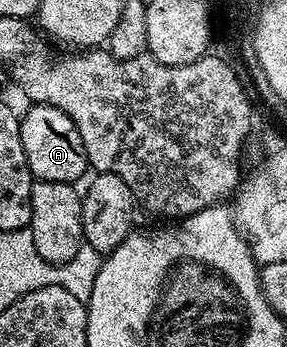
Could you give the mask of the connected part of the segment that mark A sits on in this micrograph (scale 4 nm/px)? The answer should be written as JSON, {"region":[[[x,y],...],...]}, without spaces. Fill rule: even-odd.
{"region":[[[31,104],[28,112],[22,113],[19,125],[21,126],[21,146],[25,146],[25,158],[29,162],[29,170],[35,180],[48,180],[49,182],[65,182],[75,184],[83,176],[83,171],[88,171],[89,165],[85,146],[81,142],[81,134],[77,134],[77,126],[73,126],[73,118],[57,106],[48,104]]]}

